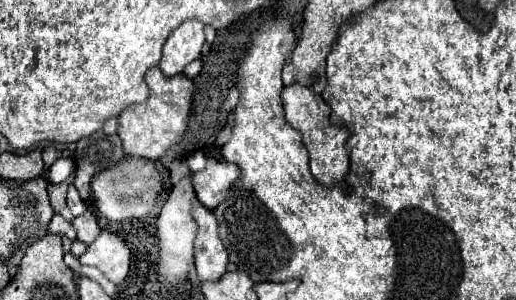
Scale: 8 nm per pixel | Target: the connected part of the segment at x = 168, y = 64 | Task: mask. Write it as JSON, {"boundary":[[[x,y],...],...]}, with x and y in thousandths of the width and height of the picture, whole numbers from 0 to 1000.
{"boundary":[[[366,63],[351,77],[316,150],[316,190],[308,203],[308,230],[316,237],[316,250],[331,257],[355,243],[355,223],[390,183],[393,143],[397,117],[390,70]]]}

